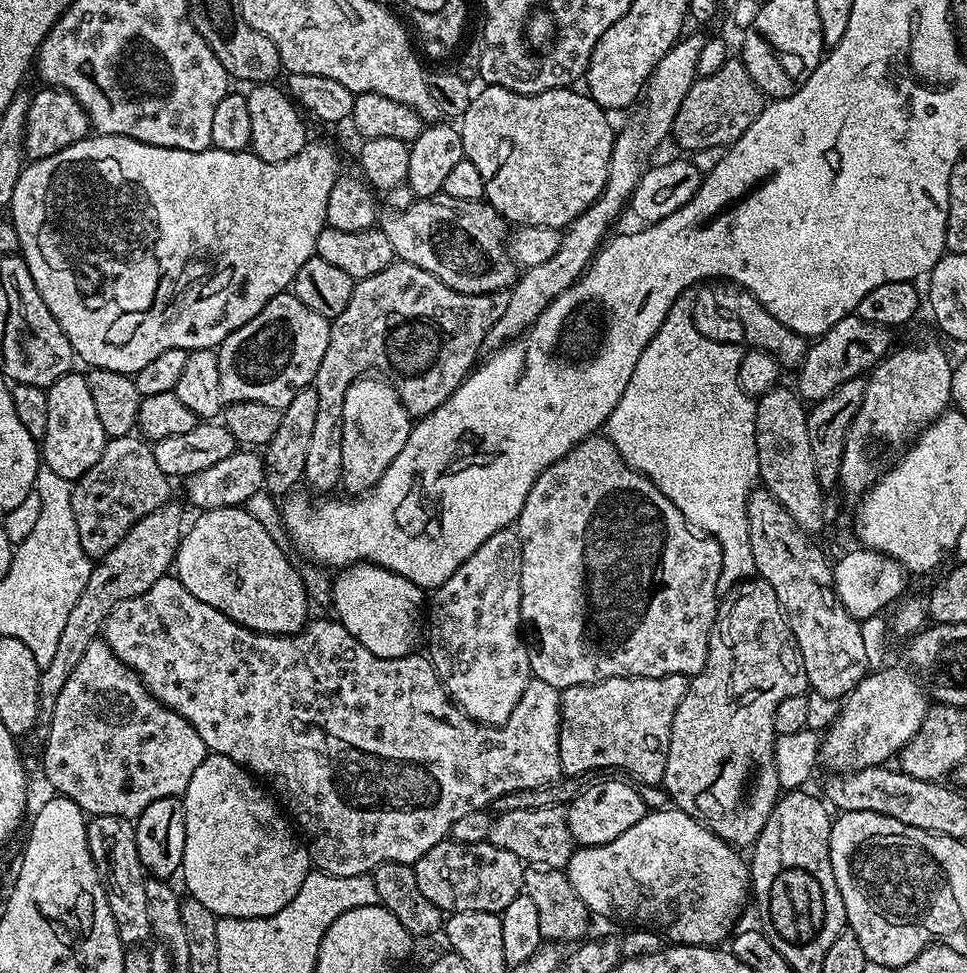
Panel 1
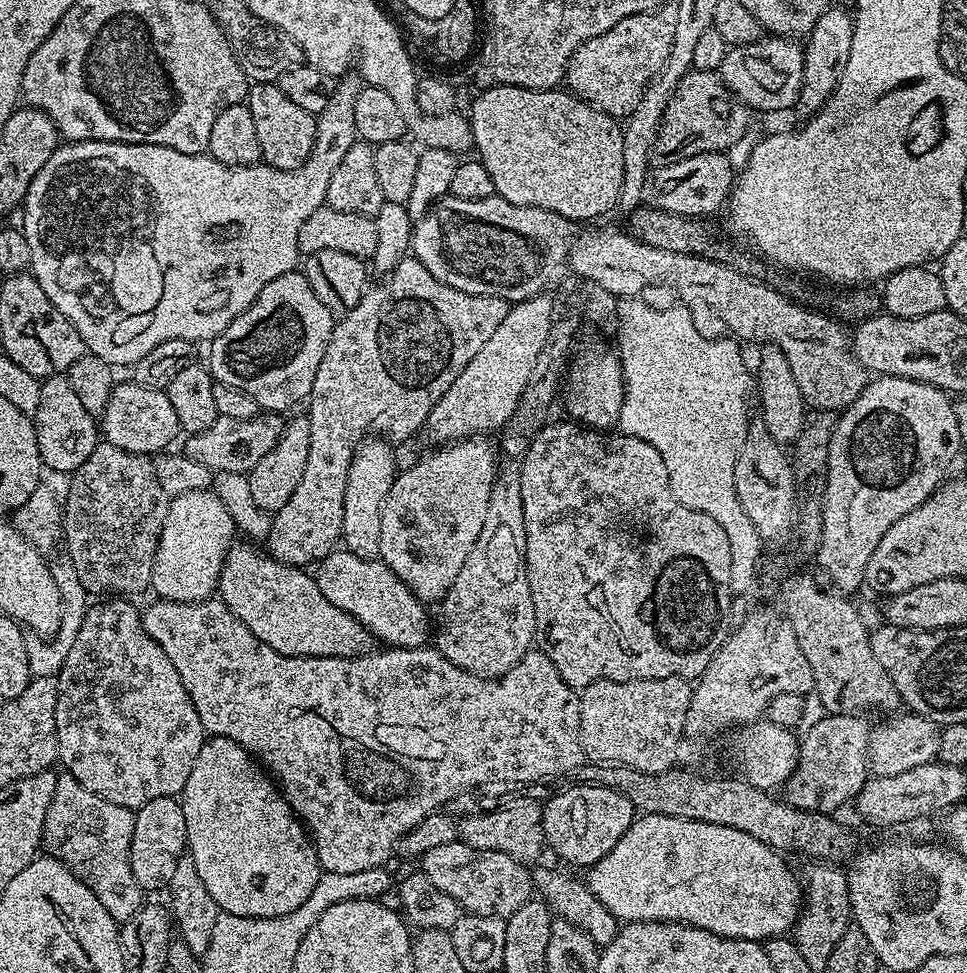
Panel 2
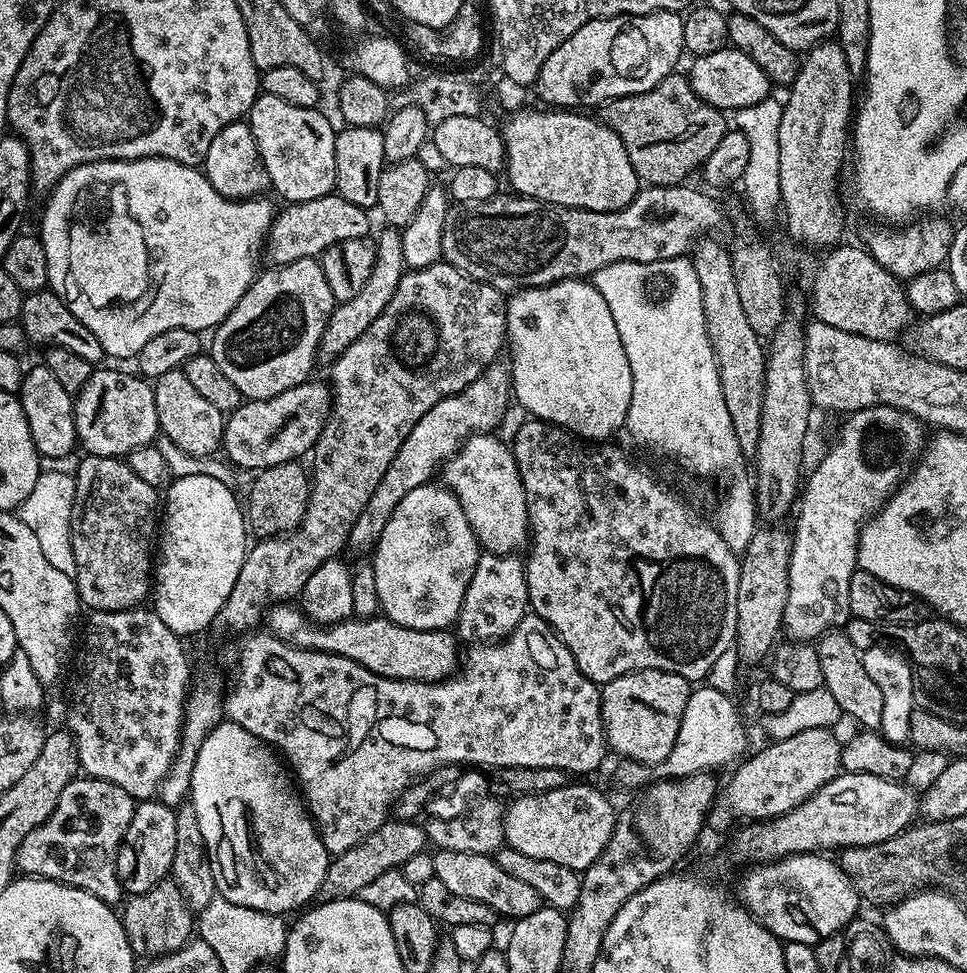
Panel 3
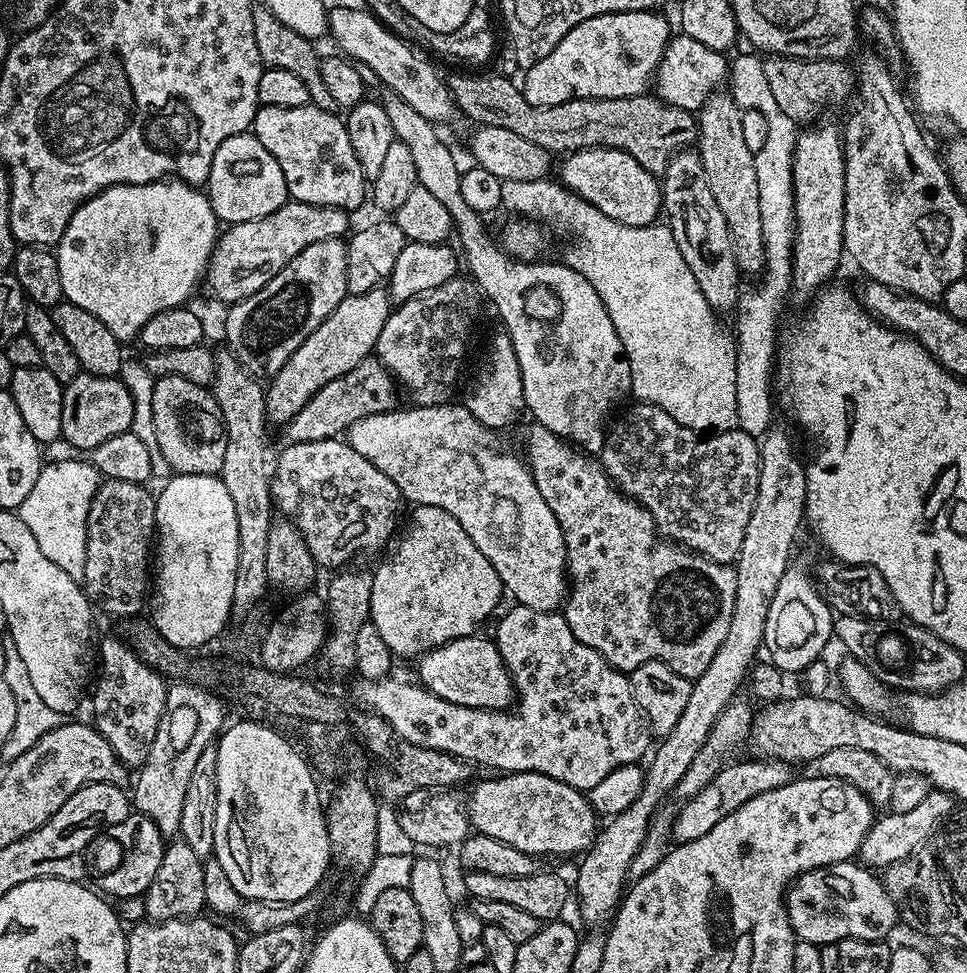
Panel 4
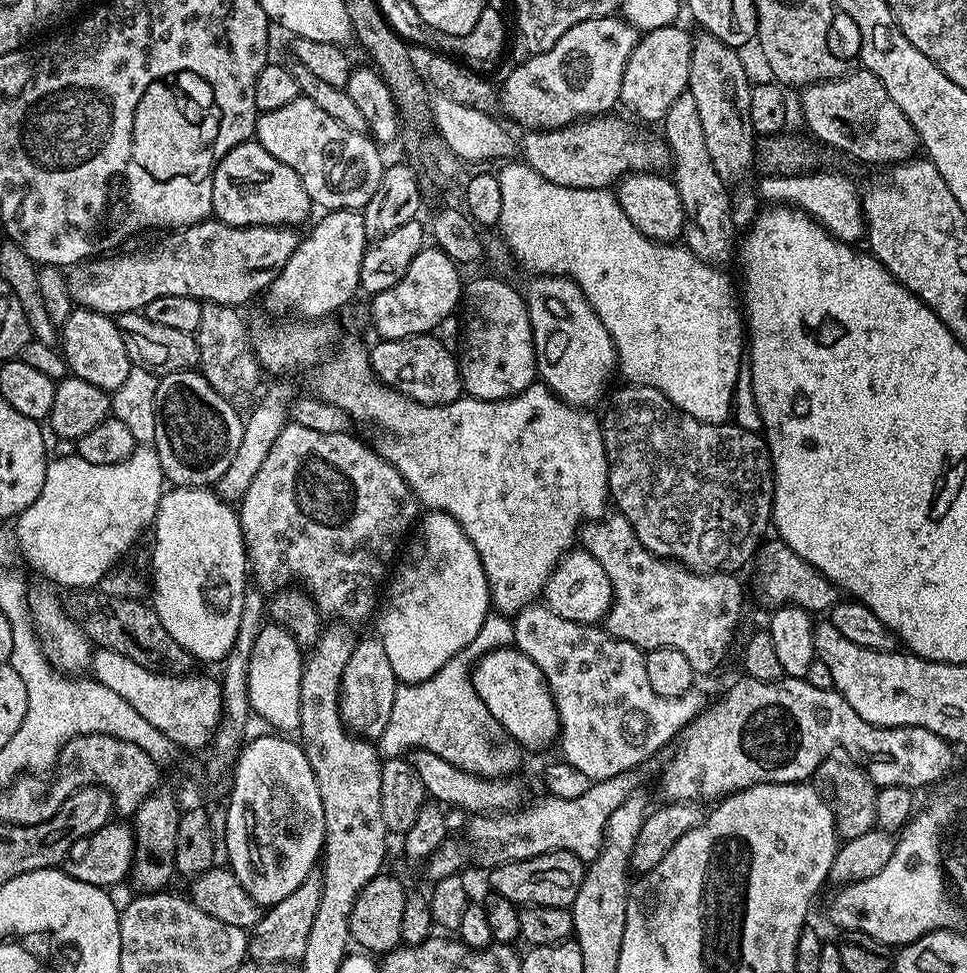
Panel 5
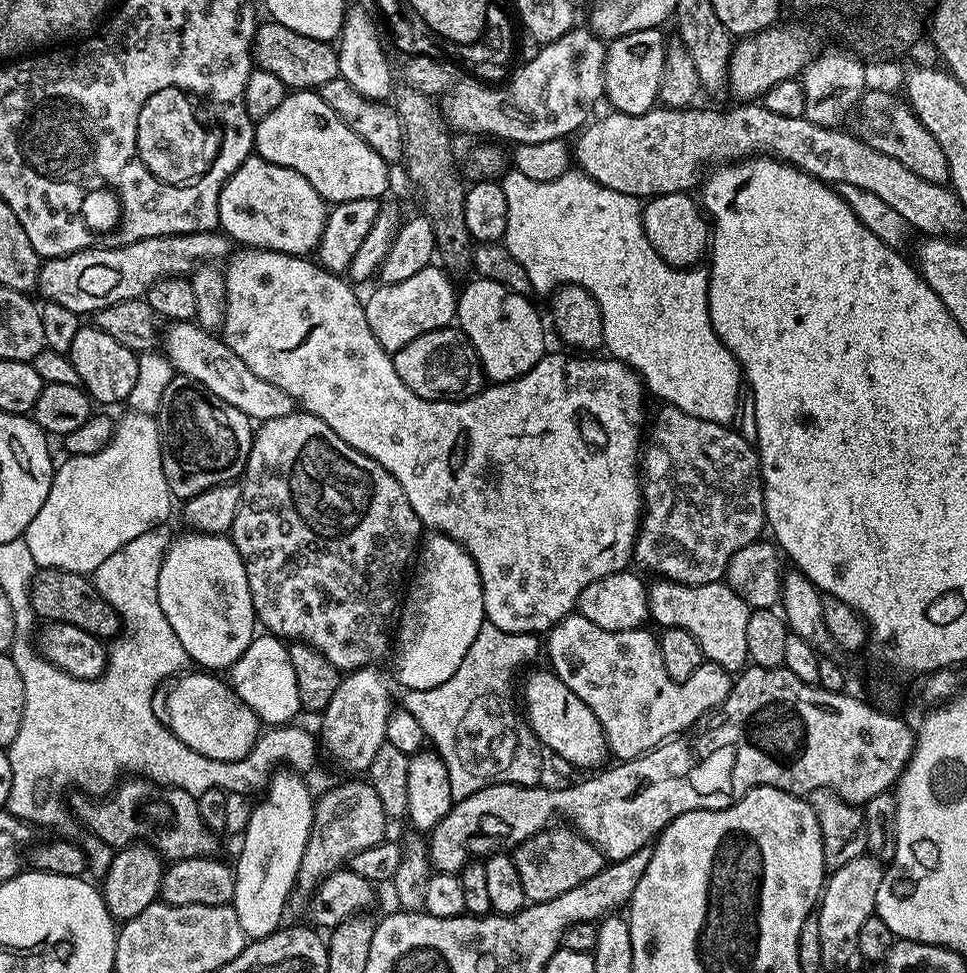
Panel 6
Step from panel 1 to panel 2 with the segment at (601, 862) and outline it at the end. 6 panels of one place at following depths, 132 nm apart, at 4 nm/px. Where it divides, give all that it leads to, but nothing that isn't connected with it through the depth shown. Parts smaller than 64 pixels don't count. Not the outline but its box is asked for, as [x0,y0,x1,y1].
[586,815,802,942]

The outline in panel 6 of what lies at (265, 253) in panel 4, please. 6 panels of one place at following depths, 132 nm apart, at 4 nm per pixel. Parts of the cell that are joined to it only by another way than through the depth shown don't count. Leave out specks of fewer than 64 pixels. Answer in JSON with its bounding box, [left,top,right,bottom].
[38,230,230,314]

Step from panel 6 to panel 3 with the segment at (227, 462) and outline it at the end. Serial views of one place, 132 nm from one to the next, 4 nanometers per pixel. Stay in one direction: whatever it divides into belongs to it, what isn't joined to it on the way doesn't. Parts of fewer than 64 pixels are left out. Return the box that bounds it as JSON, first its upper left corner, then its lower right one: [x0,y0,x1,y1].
[154,368,225,456]

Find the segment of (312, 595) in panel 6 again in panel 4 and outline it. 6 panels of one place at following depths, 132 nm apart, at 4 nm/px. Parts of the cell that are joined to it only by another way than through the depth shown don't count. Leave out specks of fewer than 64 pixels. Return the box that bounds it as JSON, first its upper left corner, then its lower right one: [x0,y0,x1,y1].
[270,438,402,570]

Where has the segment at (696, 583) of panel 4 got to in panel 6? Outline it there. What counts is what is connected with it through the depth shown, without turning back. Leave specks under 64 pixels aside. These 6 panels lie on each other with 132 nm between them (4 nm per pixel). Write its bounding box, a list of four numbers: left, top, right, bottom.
[647,578,750,674]

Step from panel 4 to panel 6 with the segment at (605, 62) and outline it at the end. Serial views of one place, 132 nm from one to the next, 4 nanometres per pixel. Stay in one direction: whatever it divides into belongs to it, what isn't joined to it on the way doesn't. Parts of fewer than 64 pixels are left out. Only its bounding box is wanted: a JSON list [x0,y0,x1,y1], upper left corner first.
[442,26,605,146]

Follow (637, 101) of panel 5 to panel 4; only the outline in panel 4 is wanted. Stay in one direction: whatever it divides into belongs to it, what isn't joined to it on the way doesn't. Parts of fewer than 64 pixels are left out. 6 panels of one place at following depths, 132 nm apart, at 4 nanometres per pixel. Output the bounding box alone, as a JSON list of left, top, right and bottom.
[654,34,730,114]

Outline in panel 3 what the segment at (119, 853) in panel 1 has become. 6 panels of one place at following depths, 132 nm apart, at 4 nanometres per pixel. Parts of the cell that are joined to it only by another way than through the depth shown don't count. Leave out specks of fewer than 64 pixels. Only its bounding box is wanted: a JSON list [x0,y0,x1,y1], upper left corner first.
[17,778,137,905]

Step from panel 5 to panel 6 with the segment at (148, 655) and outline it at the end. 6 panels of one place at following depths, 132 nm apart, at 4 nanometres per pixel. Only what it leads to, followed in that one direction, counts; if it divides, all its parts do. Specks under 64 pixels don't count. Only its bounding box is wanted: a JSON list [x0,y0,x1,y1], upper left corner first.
[30,568,121,638]

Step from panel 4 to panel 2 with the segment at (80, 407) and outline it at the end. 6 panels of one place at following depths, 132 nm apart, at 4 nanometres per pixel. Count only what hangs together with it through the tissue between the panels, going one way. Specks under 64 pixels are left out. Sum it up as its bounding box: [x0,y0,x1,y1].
[98,382,181,457]

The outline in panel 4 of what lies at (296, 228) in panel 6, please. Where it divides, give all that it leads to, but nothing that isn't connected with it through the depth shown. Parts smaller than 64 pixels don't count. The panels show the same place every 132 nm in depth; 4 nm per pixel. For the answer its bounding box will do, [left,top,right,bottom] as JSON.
[206,131,290,225]

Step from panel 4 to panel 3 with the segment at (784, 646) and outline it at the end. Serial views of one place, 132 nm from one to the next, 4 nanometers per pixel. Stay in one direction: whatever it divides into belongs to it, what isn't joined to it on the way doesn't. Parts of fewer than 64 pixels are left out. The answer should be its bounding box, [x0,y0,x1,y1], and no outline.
[782,404,926,642]

